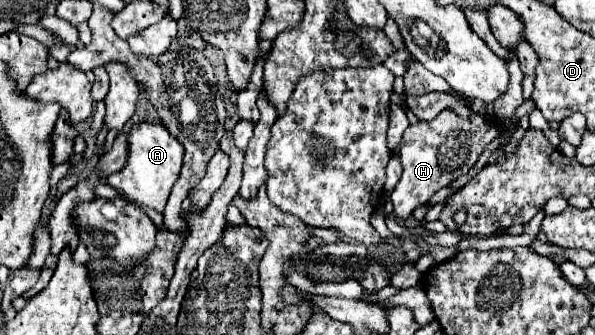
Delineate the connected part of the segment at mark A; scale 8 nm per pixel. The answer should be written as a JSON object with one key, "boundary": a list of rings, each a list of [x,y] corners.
{"boundary":[[[140,122],[128,134],[128,162],[122,170],[110,174],[106,182],[126,194],[128,200],[150,206],[158,212],[164,212],[166,200],[174,182],[182,170],[184,148],[182,144],[168,132],[162,122]]]}

